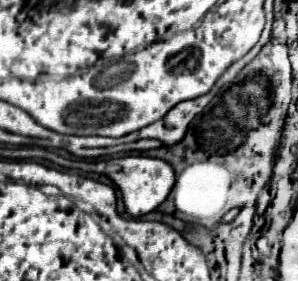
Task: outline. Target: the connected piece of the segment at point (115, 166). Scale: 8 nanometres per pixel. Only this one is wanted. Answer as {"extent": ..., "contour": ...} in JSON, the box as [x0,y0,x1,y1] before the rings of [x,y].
{"extent":[106,155,174,217],"contour":[[[142,155],[106,161],[106,177],[110,177],[118,185],[122,199],[124,199],[124,209],[132,217],[142,217],[154,211],[168,197],[174,185],[174,171],[166,161],[142,157]]]}

